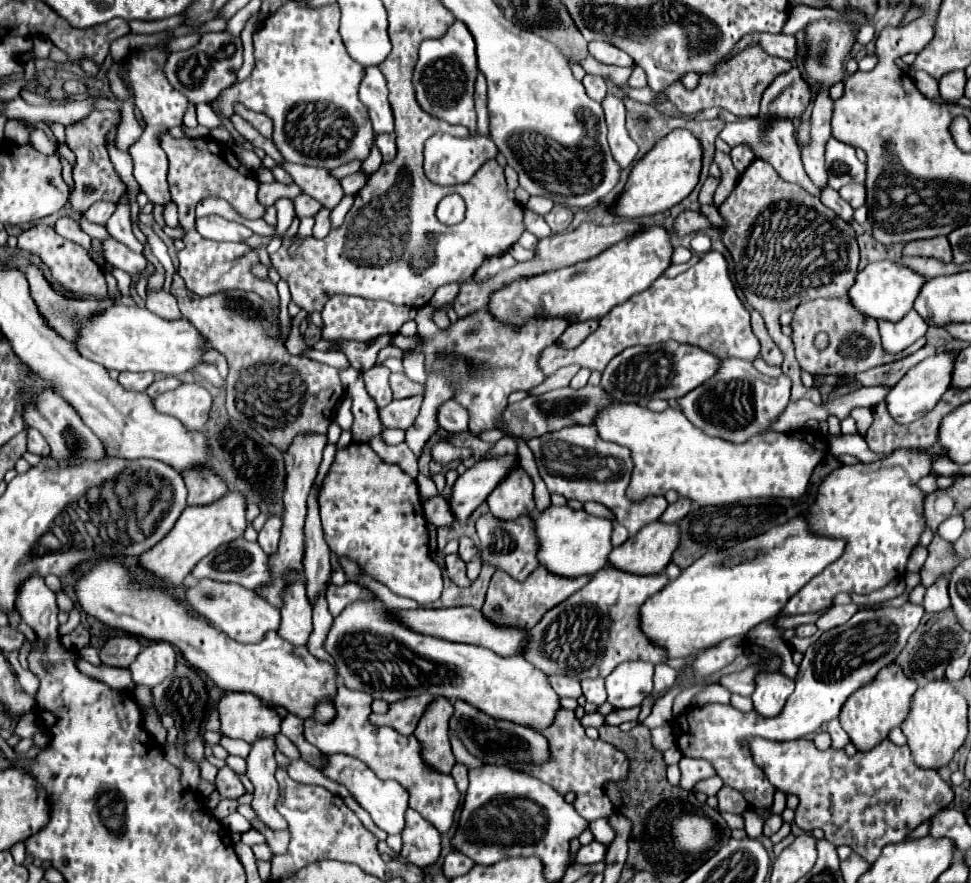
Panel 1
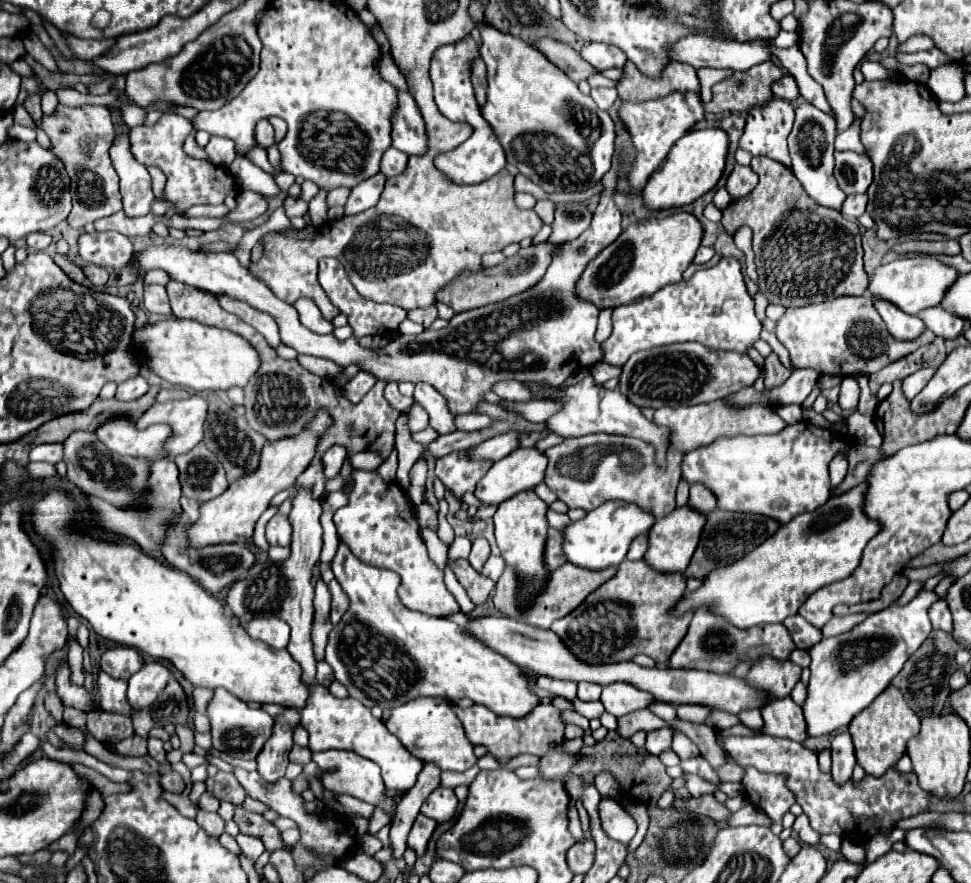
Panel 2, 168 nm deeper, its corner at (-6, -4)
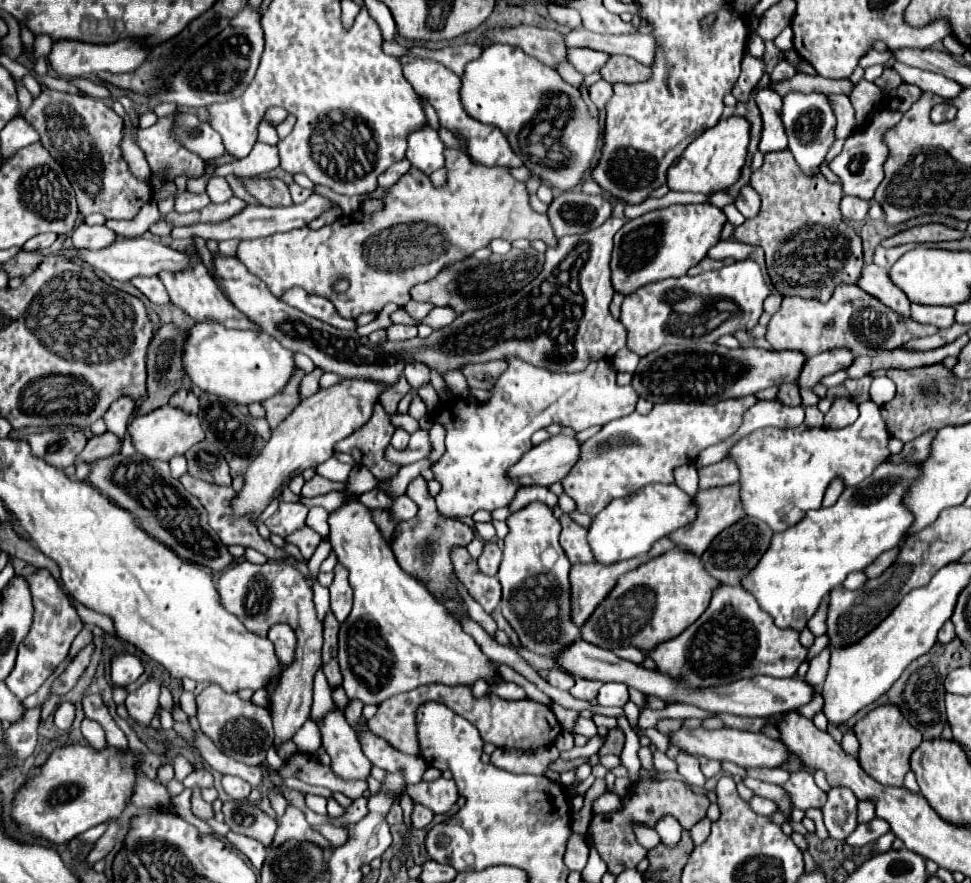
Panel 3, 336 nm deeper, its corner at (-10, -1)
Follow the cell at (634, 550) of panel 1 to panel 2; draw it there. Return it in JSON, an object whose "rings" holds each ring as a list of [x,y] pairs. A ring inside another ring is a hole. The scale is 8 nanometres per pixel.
{"rings":[[[675,508],[675,512],[667,514],[665,518],[655,520],[655,524],[651,526],[651,530],[647,532],[647,540],[649,540],[649,548],[645,552],[645,562],[659,570],[659,572],[685,572],[697,542],[699,542],[699,532],[703,528],[703,520],[705,516],[691,510],[691,508]]]}

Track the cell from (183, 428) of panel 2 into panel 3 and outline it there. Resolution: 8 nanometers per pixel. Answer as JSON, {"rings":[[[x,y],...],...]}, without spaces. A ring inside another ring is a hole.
{"rings":[[[169,405],[159,407],[147,415],[135,417],[129,423],[127,431],[129,431],[131,443],[139,455],[143,455],[147,459],[159,459],[159,461],[169,461],[175,455],[185,455],[193,445],[197,445],[199,441],[205,439],[205,433],[201,429],[197,415],[187,415],[181,409],[173,409]]]}

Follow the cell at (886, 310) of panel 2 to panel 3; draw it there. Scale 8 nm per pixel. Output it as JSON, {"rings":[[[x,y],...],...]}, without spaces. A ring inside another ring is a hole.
{"rings":[[[865,265],[861,277],[857,279],[857,285],[863,291],[871,293],[873,297],[879,297],[879,301],[883,301],[885,305],[889,305],[891,309],[895,309],[895,313],[901,313],[903,317],[909,317],[909,305],[911,305],[911,301],[891,281],[887,269],[877,267],[877,265]]]}

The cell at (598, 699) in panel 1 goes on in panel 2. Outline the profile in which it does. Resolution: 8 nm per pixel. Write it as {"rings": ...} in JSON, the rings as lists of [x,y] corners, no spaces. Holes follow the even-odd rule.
{"rings":[[[579,682],[577,698],[579,698],[579,700],[599,700],[599,698],[601,698],[601,690],[603,690],[603,686],[599,686],[599,684]]]}

